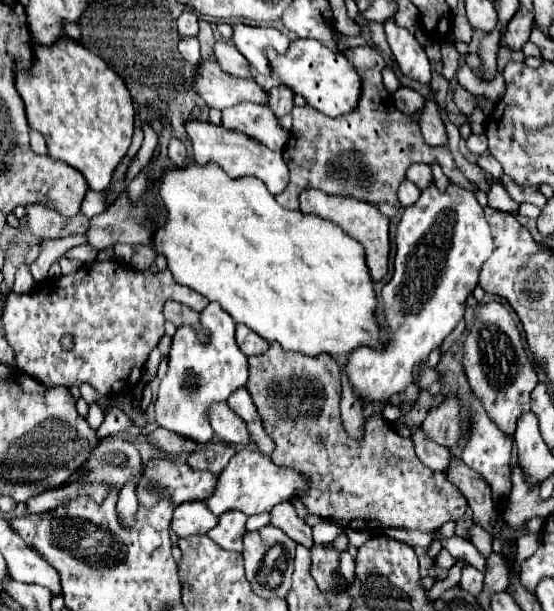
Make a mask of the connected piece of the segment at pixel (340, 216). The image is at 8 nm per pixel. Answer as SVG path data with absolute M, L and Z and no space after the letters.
M304 190L300 194L300 210L306 214L316 214L324 220L330 220L332 224L344 228L344 232L348 232L348 236L352 236L354 240L358 240L364 250L366 250L366 264L368 264L368 272L372 276L372 280L380 280L386 270L388 270L388 224L390 220L386 216L382 216L372 204L362 202L362 200L354 200L350 196L330 196L324 194L320 190Z

